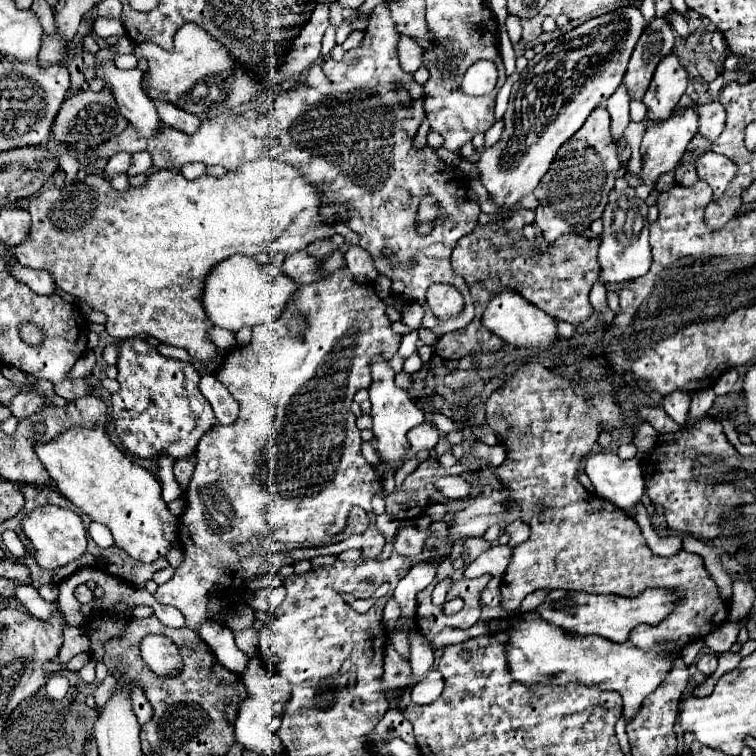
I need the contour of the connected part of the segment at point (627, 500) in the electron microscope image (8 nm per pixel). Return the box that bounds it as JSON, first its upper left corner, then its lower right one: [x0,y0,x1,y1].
[584,453,644,511]

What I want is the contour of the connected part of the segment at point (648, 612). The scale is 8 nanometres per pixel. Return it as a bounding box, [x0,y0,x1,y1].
[538,589,680,643]

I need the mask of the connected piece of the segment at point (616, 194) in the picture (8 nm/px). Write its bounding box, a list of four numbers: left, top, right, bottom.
[598,179,652,285]

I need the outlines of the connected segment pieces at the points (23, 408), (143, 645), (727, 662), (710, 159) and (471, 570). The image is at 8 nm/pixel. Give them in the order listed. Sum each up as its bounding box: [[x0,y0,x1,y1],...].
[[8,391,46,419],[140,635,183,675],[714,651,742,677],[696,153,738,199],[464,545,512,578]]

